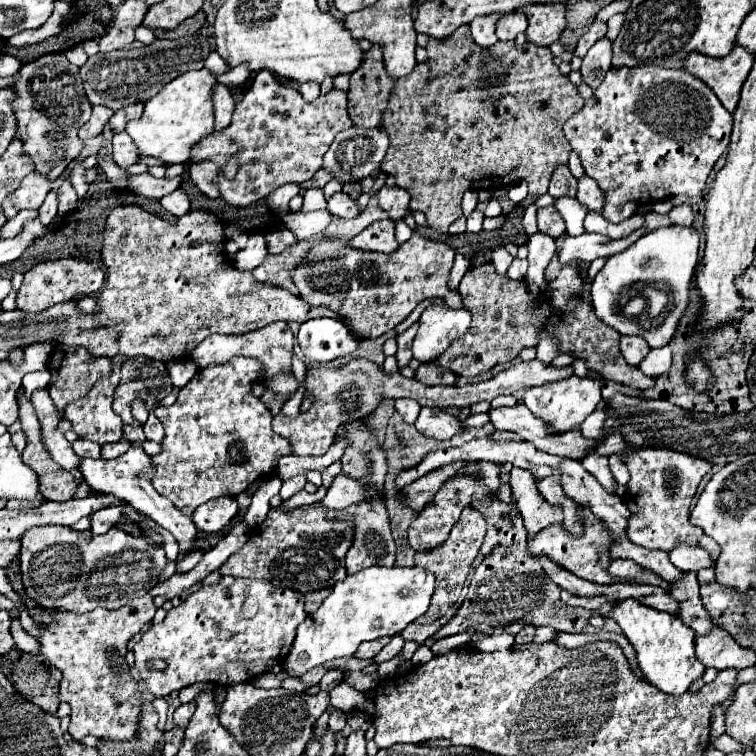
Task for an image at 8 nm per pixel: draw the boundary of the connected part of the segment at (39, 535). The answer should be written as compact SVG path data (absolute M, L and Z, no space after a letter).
M39 526L31 528L21 538L19 566L23 574L23 586L29 600L47 610L65 610L75 614L85 614L95 608L115 610L131 602L133 598L145 596L157 582L167 566L163 548L155 548L145 540L145 536L131 536L119 528L111 528L107 534L93 534L91 530L77 532L67 526Z

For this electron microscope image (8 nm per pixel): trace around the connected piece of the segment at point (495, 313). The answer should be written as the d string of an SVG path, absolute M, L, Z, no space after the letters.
M491 262L471 268L461 280L459 294L473 316L471 326L457 342L453 342L453 346L449 346L449 350L445 350L445 354L441 354L441 358L433 360L433 364L449 368L457 376L479 376L501 362L517 358L523 348L535 348L539 344L539 334L547 330L555 336L561 352L585 360L587 368L599 372L605 380L615 380L641 390L653 386L653 378L625 362L619 352L619 334L595 318L593 306L587 300L581 300L573 310L559 310L551 306L547 294L533 298L523 280L515 282L497 274Z

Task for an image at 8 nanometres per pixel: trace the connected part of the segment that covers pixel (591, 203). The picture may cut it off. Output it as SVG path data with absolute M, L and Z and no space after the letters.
M583 176L583 178L579 178L577 200L579 200L589 212L599 212L599 214L601 214L601 206L603 206L603 202L605 202L605 194L601 194L601 188L597 186L597 182L593 182L593 178Z

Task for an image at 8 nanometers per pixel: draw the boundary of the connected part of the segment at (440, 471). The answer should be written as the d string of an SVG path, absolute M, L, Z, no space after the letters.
M453 462L445 468L437 468L429 474L425 474L423 478L411 482L409 486L405 486L401 490L401 494L405 494L405 506L421 512L425 508L425 504L435 496L435 492L443 486L443 482L449 480L451 476L455 476L459 470L473 474L477 470L477 462Z

